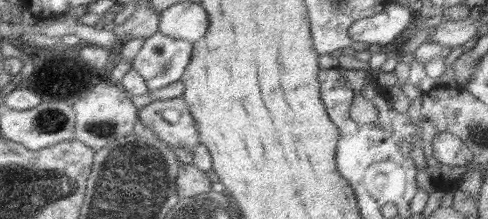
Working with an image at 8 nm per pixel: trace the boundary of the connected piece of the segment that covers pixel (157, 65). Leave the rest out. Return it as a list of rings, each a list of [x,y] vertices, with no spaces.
[[[159,30],[158,33],[144,40],[142,48],[132,62],[132,68],[140,72],[140,75],[146,79],[149,90],[156,93],[158,90],[183,79],[191,64],[194,50],[193,42],[168,36]]]

